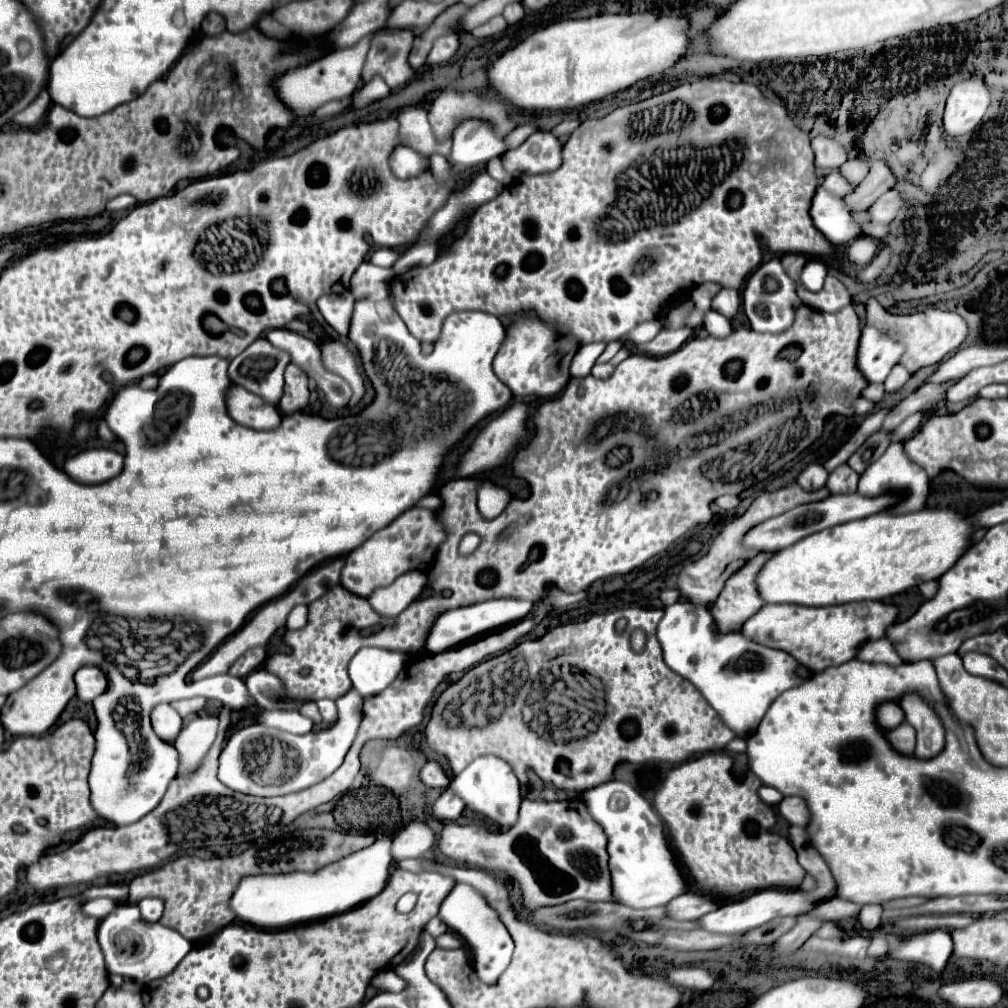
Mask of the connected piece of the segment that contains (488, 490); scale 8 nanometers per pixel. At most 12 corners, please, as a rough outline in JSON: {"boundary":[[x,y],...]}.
{"boundary":[[490,481],[478,487],[478,509],[498,517],[510,501],[504,487]]}

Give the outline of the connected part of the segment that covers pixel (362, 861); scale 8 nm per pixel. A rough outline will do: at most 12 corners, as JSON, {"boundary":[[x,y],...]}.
{"boundary":[[390,837],[314,873],[250,875],[230,909],[260,929],[326,919],[378,895]]}

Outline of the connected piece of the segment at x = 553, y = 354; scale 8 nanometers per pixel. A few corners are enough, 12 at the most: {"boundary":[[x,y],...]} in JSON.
{"boundary":[[518,319],[494,373],[518,397],[554,397],[578,343]]}

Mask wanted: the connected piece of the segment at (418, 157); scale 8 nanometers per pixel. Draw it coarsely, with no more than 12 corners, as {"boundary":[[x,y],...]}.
{"boundary":[[408,145],[390,153],[398,179],[422,175],[430,159]]}

